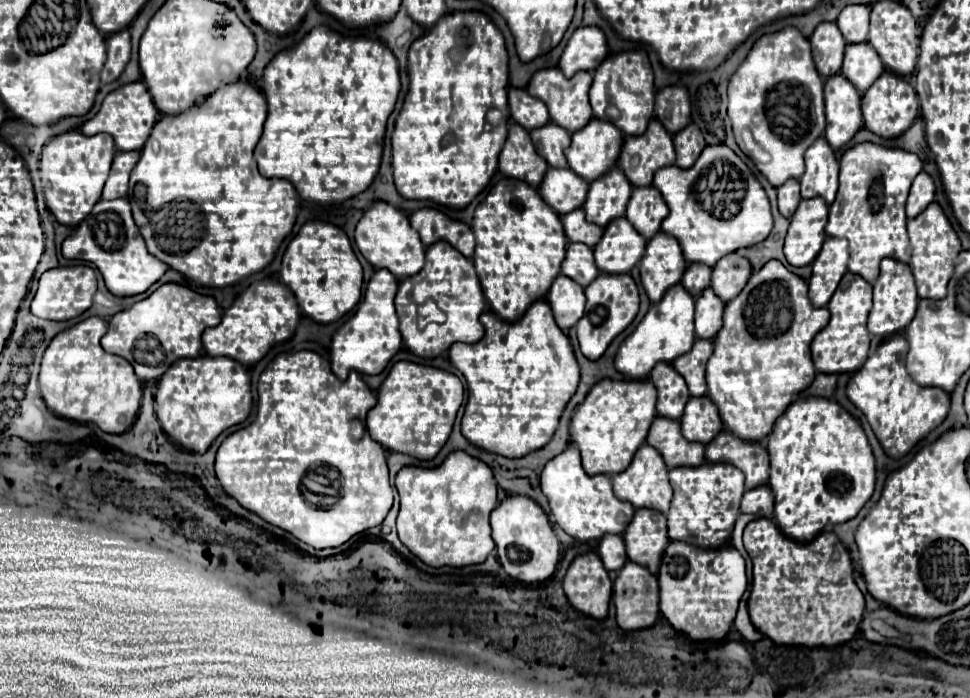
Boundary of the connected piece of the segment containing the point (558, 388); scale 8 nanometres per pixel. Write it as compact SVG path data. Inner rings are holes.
M544 300L534 302L516 322L504 322L492 312L482 314L480 322L486 328L480 342L456 342L449 348L450 362L468 382L462 434L478 448L522 458L550 442L566 402L578 388L580 368L568 336L556 326Z

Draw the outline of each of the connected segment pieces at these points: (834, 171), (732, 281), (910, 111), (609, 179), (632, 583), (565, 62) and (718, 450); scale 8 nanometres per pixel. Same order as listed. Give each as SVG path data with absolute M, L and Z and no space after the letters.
M818 138L804 154L806 172L800 178L800 194L803 199L824 198L826 204L834 202L839 187L839 161L830 144Z
M728 254L712 268L712 290L722 302L728 302L740 294L750 274L752 268L746 258L738 254Z
M884 72L862 96L862 116L864 116L864 126L882 136L882 138L896 138L902 132L906 132L914 118L918 116L918 96L916 90L900 76L892 74L892 72Z
M616 166L608 174L594 180L590 184L584 202L584 212L588 222L594 222L604 228L610 220L624 216L630 192L632 184L628 182L628 178L624 178L624 172Z
M628 562L614 582L616 620L624 630L648 628L658 618L658 584L656 576L644 566Z
M582 26L568 40L558 66L566 78L572 78L580 70L596 70L596 66L600 66L606 54L608 46L604 32L596 26Z
M720 432L706 446L706 460L736 466L746 476L746 488L768 484L768 452L758 442L742 442L730 432Z

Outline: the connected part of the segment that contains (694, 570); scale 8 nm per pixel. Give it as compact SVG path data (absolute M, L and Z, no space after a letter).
M670 542L658 572L661 615L692 640L722 640L736 616L748 578L744 558L734 546L704 550L686 542Z

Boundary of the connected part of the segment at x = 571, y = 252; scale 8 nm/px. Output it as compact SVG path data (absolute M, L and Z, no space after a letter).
M568 244L566 258L562 262L562 274L586 288L600 274L594 264L592 248L586 244Z

